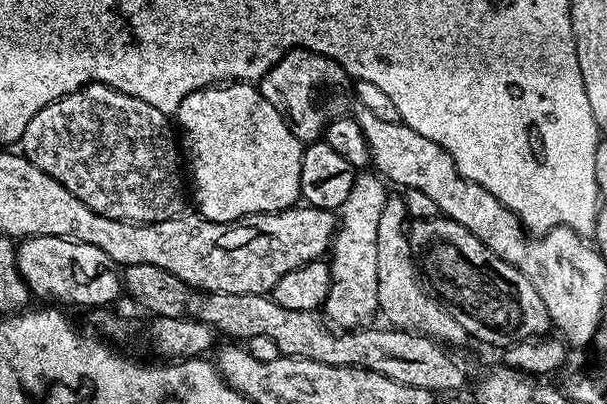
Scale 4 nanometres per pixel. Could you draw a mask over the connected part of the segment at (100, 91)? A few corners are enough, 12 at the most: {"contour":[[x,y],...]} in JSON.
{"contour":[[89,83],[20,151],[125,223],[187,210],[171,116]]}

